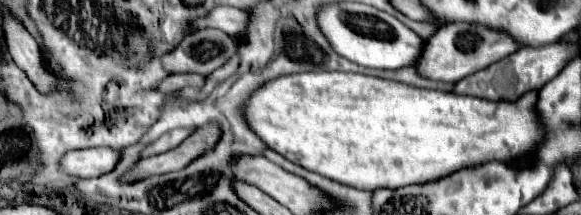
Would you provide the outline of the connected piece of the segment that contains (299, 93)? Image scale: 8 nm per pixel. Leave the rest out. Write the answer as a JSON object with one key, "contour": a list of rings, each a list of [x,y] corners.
{"contour":[[[299,73],[299,75],[287,75],[279,77],[275,81],[269,81],[261,89],[253,91],[249,103],[245,105],[247,121],[251,129],[277,153],[287,157],[289,161],[321,173],[323,177],[329,177],[333,181],[345,183],[349,187],[357,187],[363,191],[375,191],[377,187],[407,187],[409,183],[427,183],[427,181],[437,181],[443,179],[445,175],[451,175],[453,171],[461,171],[461,167],[477,167],[477,163],[487,163],[487,161],[503,161],[511,163],[517,157],[533,155],[539,145],[545,141],[545,125],[539,119],[539,113],[535,109],[537,105],[537,91],[521,95],[517,101],[487,101],[479,97],[467,97],[467,95],[457,95],[457,93],[447,93],[447,91],[433,91],[433,89],[419,89],[413,85],[405,85],[399,81],[387,81],[379,77],[369,77],[369,75],[357,75],[357,73]]]}

